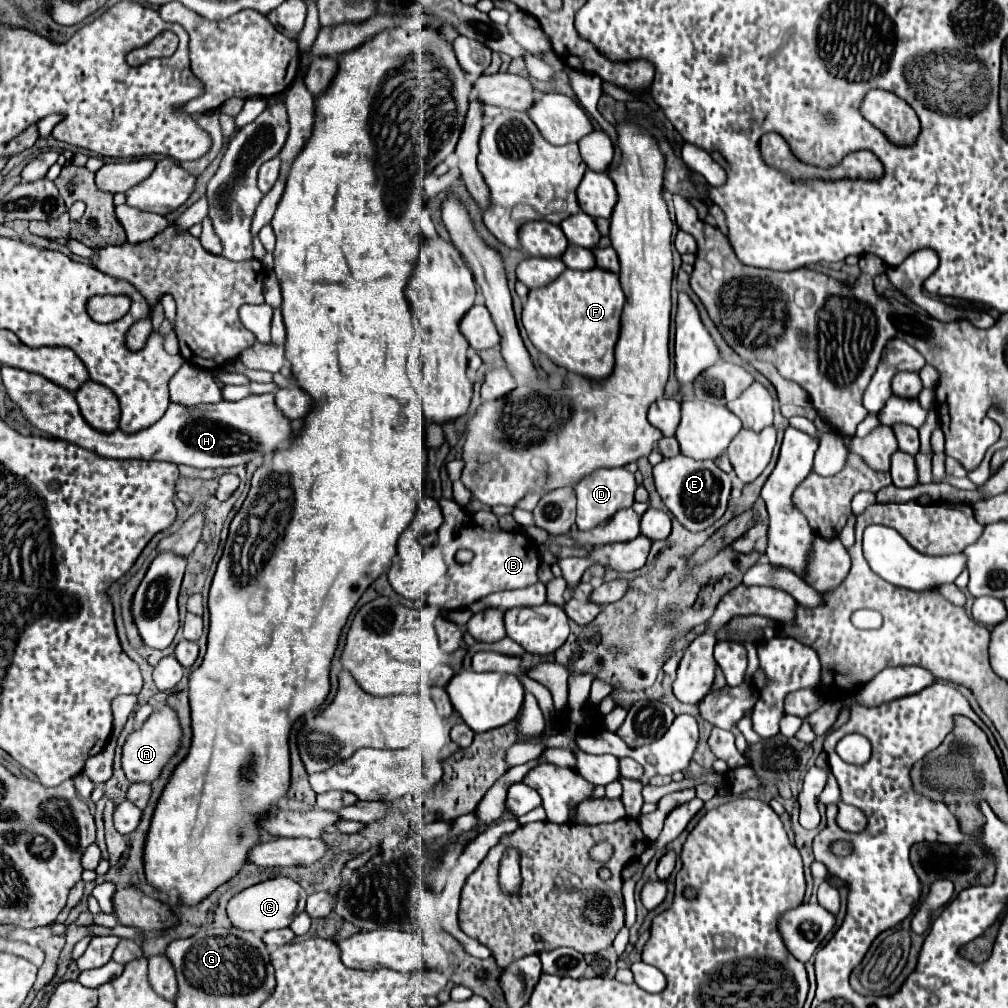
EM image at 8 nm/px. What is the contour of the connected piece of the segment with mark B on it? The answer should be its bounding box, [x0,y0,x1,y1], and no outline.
[427,524,541,610]

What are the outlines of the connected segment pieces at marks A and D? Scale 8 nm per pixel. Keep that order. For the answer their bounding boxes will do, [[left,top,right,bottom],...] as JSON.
[[121,706,183,782],[575,468,637,530]]

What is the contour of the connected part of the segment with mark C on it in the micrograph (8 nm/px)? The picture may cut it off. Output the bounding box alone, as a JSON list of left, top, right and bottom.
[227,876,301,932]

